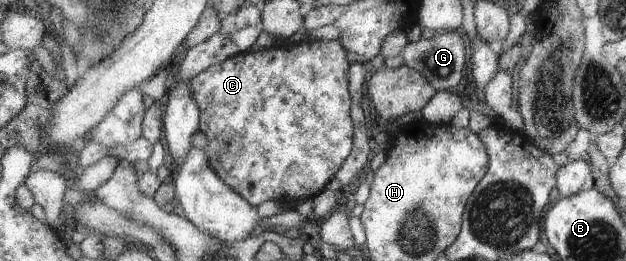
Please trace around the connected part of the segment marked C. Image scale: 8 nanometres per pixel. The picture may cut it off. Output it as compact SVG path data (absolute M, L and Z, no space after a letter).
M303 40L299 43L282 46L277 43L276 47L270 46L268 49L259 49L259 51L247 50L245 52L237 52L229 59L225 59L219 65L211 65L209 69L199 73L191 80L191 95L195 97L195 101L201 107L201 125L200 131L205 134L209 140L205 147L207 157L211 167L217 171L217 175L221 175L221 179L225 181L234 191L237 191L245 200L249 201L255 208L263 205L265 201L275 200L284 203L299 204L299 201L305 199L313 199L319 195L327 183L337 177L343 170L344 164L350 158L355 145L354 135L356 133L356 124L352 116L352 99L351 89L349 87L349 74L351 64L347 59L347 50L340 40Z

